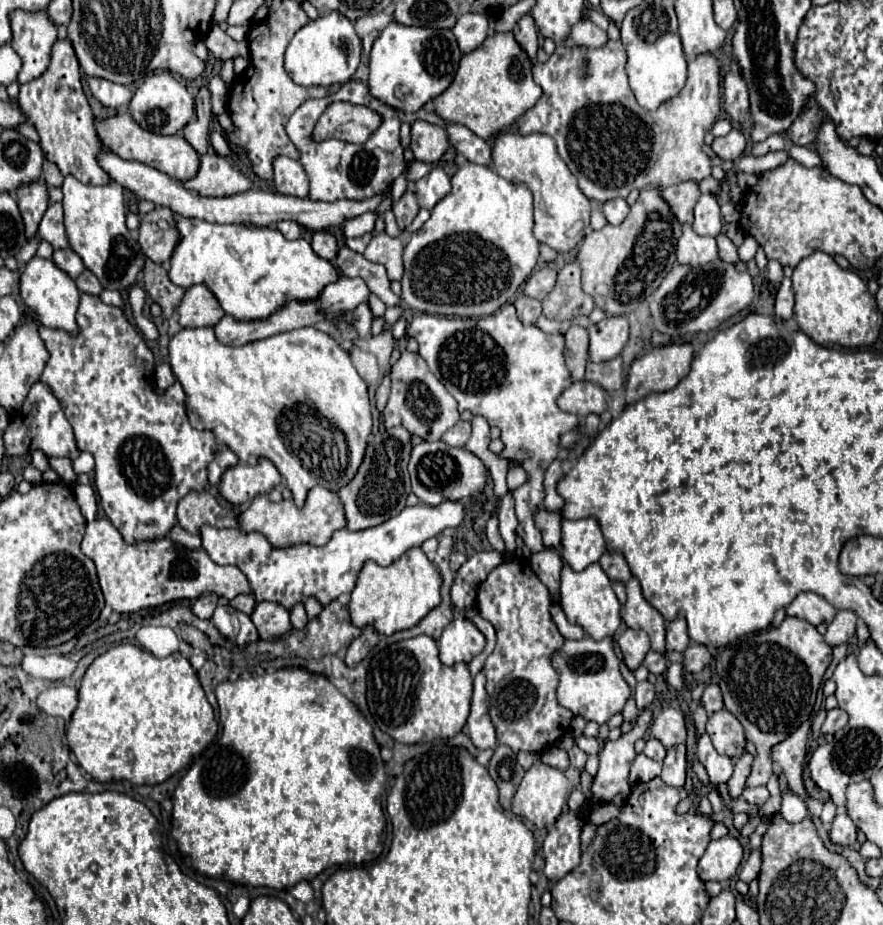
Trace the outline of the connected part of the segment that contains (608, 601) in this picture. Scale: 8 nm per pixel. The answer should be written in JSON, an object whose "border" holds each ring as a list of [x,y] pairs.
{"border":[[[593,563],[587,569],[575,573],[571,571],[567,565],[563,565],[561,569],[561,584],[559,605],[563,607],[567,619],[579,627],[585,629],[585,633],[593,639],[603,639],[607,635],[613,635],[615,629],[621,623],[621,615],[619,615],[619,601],[611,589],[611,583],[607,579],[607,575],[603,573],[603,569]]]}

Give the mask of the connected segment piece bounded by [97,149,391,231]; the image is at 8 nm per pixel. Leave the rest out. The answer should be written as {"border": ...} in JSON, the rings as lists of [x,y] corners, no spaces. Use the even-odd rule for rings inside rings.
{"border":[[[103,149],[101,155],[97,157],[97,161],[111,175],[113,181],[117,181],[125,189],[131,189],[139,199],[147,199],[147,201],[153,201],[155,205],[169,207],[173,213],[177,213],[181,217],[195,217],[195,219],[203,219],[209,223],[237,223],[237,225],[247,225],[247,227],[271,227],[283,219],[297,221],[299,225],[303,225],[311,231],[325,231],[329,227],[343,227],[343,221],[349,221],[351,217],[359,217],[367,211],[377,209],[377,205],[383,201],[383,197],[391,191],[391,187],[387,187],[381,193],[377,193],[375,197],[369,197],[363,201],[339,199],[333,203],[311,201],[307,197],[299,199],[299,197],[289,197],[289,195],[281,195],[281,193],[273,193],[273,191],[261,191],[261,189],[249,189],[245,193],[231,195],[231,197],[203,197],[191,189],[185,189],[177,179],[171,179],[169,175],[165,175],[165,173],[145,165],[145,163],[125,161],[125,159],[117,157],[115,153],[111,153],[109,149]]]}

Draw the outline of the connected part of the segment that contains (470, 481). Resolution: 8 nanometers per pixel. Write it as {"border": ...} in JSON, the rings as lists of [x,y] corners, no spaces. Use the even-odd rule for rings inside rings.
{"border":[[[423,441],[413,447],[409,461],[413,493],[427,505],[439,505],[445,499],[467,501],[481,493],[485,485],[485,465],[467,449],[449,447],[443,441]]]}

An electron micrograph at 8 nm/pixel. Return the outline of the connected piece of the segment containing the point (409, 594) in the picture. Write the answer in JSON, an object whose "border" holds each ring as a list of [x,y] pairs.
{"border":[[[419,547],[409,549],[407,553],[403,553],[403,557],[399,557],[399,561],[393,561],[385,567],[377,565],[375,561],[367,561],[359,571],[357,585],[351,593],[351,623],[359,629],[371,625],[381,635],[393,635],[395,631],[409,629],[417,625],[433,607],[439,605],[439,587],[441,577],[437,569]]]}

